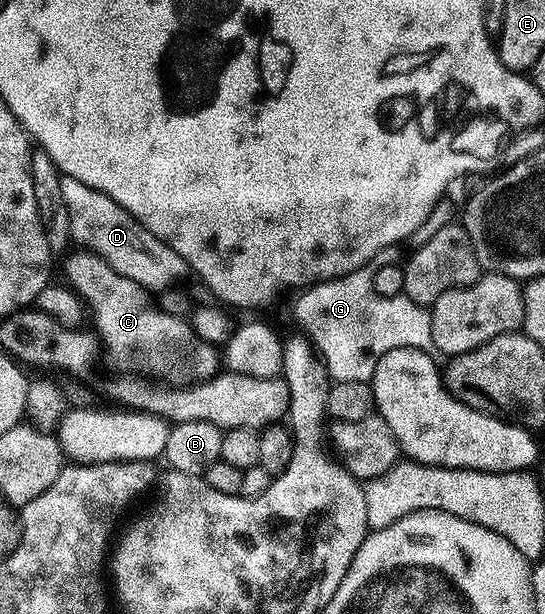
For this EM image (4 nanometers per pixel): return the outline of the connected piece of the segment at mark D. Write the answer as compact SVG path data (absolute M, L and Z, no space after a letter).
M63 176L60 191L64 194L64 206L68 206L68 222L70 235L75 245L81 246L87 252L94 252L116 274L124 278L132 278L142 288L151 294L173 289L182 275L187 275L188 269L184 258L172 250L160 238L153 236L128 210L121 208L108 194L100 190L92 190L92 186L84 186L84 182L76 182L76 178Z

